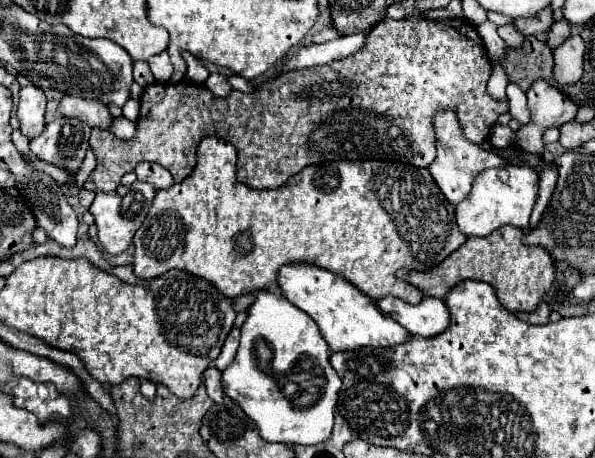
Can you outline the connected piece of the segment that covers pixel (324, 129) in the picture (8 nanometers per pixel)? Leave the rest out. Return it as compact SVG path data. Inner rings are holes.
M407 17L405 21L381 21L371 29L369 41L365 45L363 51L341 59L341 69L335 71L331 65L321 65L321 67L307 67L307 69L291 69L291 71L283 71L279 77L275 79L267 79L261 83L261 87L257 87L253 93L241 93L241 91L231 91L225 99L219 99L215 95L209 93L209 89L205 89L203 85L191 85L191 83L177 83L177 85L167 85L167 83L155 83L151 87L147 87L143 91L141 97L141 113L139 113L139 121L137 121L137 133L131 141L121 141L117 139L113 133L103 131L103 129L93 129L91 131L91 151L97 157L97 167L93 169L93 173L87 177L85 181L85 189L93 191L93 193L111 193L119 187L121 177L127 171L133 171L137 163L141 161L153 161L159 163L161 167L169 169L175 183L181 183L183 179L187 179L191 175L191 171L197 165L197 145L203 139L203 135L219 135L225 141L229 141L235 149L237 149L237 181L251 187L251 189L271 189L271 187L281 187L291 175L299 173L305 165L313 165L313 163L323 163L323 161L341 161L341 159L391 159L391 161L403 161L403 163L411 163L415 167L429 167L435 159L435 143L437 143L437 133L435 133L435 125L433 125L433 117L443 111L443 109L451 109L455 111L461 131L463 135L473 141L473 143L481 143L483 139L489 137L489 131L493 127L493 123L497 121L497 117L501 113L505 113L505 105L499 105L499 101L495 101L489 93L487 93L487 77L491 73L491 63L487 57L487 51L483 47L483 41L477 33L477 27L471 25L471 21L467 19L445 19L445 21L431 21L431 19L419 19L419 17Z

